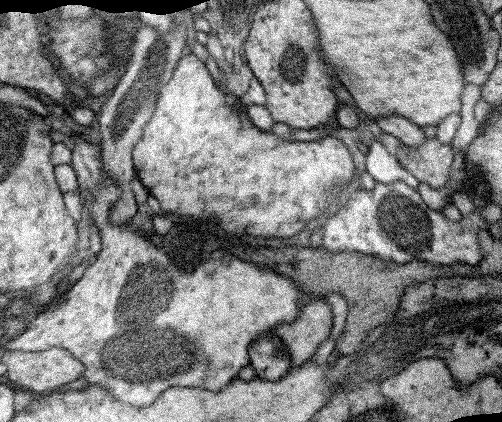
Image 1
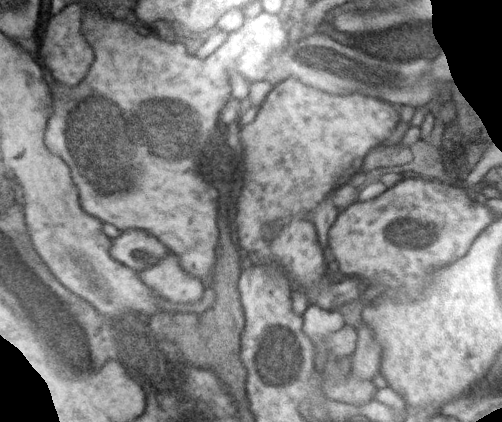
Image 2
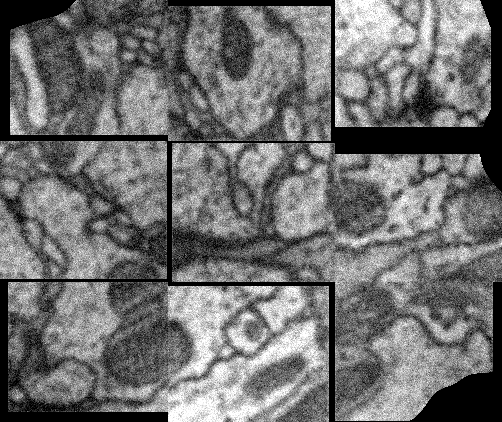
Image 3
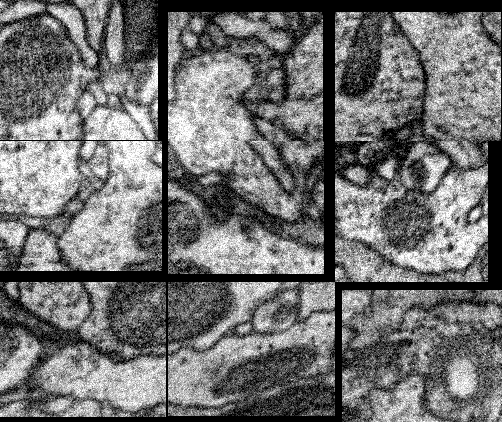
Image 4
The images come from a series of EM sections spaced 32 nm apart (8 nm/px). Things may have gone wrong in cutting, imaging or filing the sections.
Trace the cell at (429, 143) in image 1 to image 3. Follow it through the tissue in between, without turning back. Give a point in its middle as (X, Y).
(378, 99)

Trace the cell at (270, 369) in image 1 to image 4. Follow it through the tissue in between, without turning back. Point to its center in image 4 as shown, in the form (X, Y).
(277, 316)

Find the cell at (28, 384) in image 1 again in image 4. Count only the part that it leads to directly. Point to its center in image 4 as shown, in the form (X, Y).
(49, 289)

